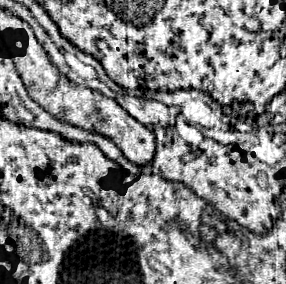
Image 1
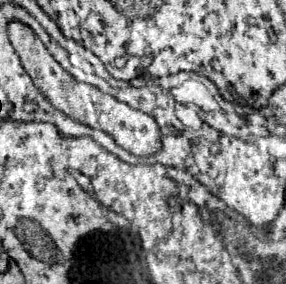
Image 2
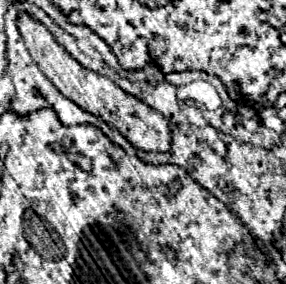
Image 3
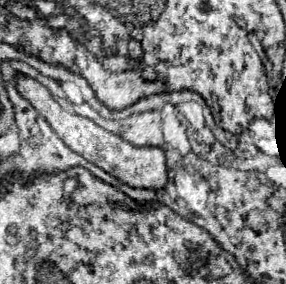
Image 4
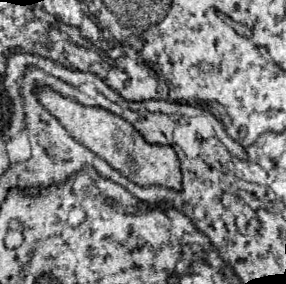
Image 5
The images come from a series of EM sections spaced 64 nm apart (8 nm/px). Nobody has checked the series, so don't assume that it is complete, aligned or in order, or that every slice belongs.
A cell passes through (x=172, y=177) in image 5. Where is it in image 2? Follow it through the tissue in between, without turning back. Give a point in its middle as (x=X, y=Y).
(x=136, y=132)

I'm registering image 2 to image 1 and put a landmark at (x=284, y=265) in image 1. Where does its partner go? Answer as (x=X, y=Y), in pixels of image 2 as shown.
(x=282, y=248)

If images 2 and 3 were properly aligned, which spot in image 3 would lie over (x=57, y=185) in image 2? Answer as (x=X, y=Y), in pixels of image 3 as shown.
(x=59, y=167)

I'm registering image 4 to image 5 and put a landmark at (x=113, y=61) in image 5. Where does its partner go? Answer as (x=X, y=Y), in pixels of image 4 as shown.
(x=102, y=65)

